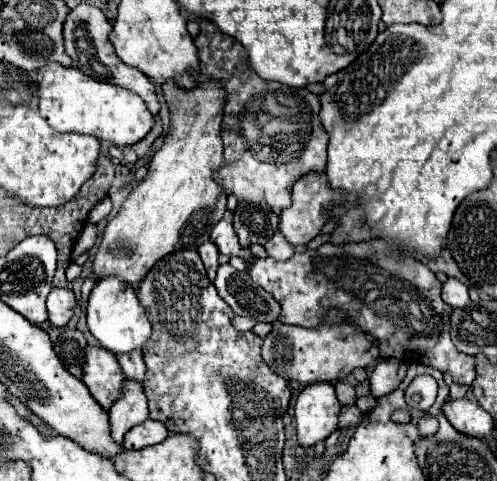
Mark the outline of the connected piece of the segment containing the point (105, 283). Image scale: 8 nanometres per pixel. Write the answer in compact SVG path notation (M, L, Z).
M114 276L100 280L92 288L86 318L92 336L98 340L98 346L102 346L112 354L128 354L132 350L142 350L152 332L152 324L138 302L136 290L130 288L128 284L122 284L122 280Z

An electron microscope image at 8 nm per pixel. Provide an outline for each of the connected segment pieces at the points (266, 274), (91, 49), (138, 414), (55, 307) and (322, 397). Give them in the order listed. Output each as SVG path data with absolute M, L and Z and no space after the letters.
M226 212L212 228L210 242L218 246L220 254L234 254L246 260L250 278L266 292L272 292L280 302L280 322L314 328L326 320L330 310L336 310L342 312L350 324L374 336L382 358L422 362L442 374L450 374L456 384L472 386L476 378L474 356L458 352L450 340L452 308L440 298L442 282L416 258L398 250L388 256L388 246L382 240L368 240L344 246L322 244L316 250L294 254L286 262L270 258L252 260L250 250L238 244L238 236L232 228L232 212Z
M78 4L64 22L64 46L66 46L66 54L72 58L72 66L82 70L86 76L92 76L98 82L108 82L108 84L136 92L146 102L148 110L156 116L160 112L160 100L154 92L154 84L150 84L150 78L144 72L126 66L116 56L116 50L108 40L110 28L112 26L108 24L108 20L102 16L98 8L94 8L92 4Z
M126 380L122 398L112 404L108 414L110 414L112 440L124 442L124 434L148 418L148 404L142 386L134 384L132 380Z
M52 288L46 300L48 306L48 320L52 326L62 328L68 324L68 320L74 314L74 306L76 306L76 296L70 288Z
M332 384L306 386L296 398L296 436L298 446L310 448L326 440L338 428L340 402Z

